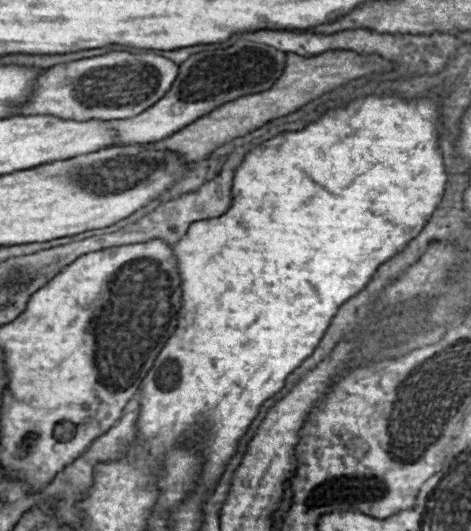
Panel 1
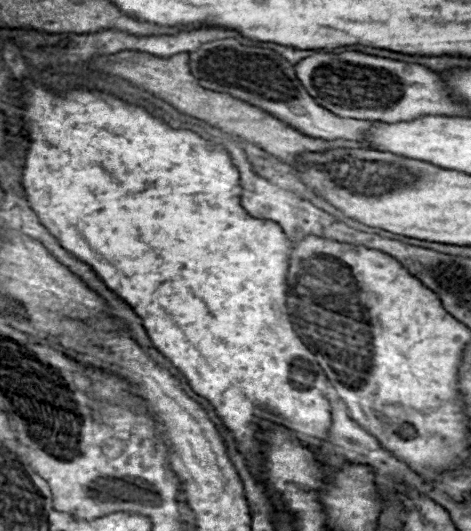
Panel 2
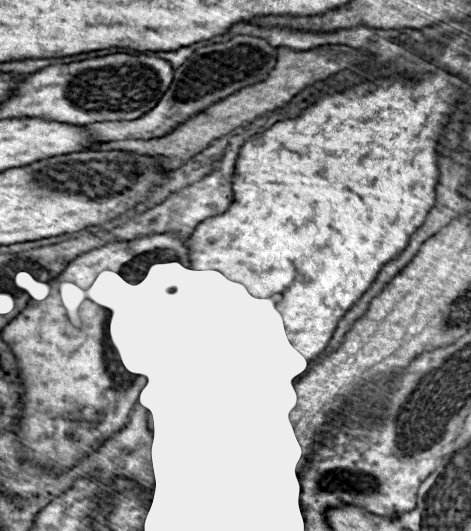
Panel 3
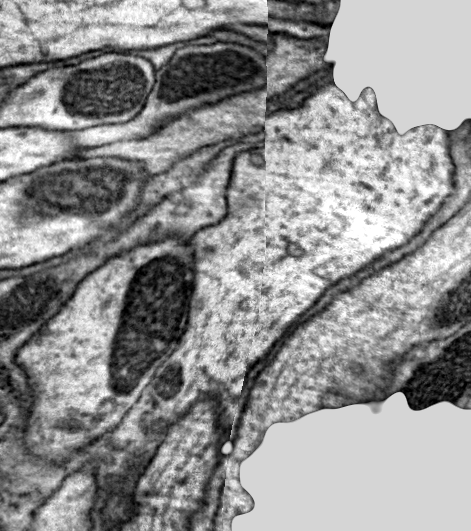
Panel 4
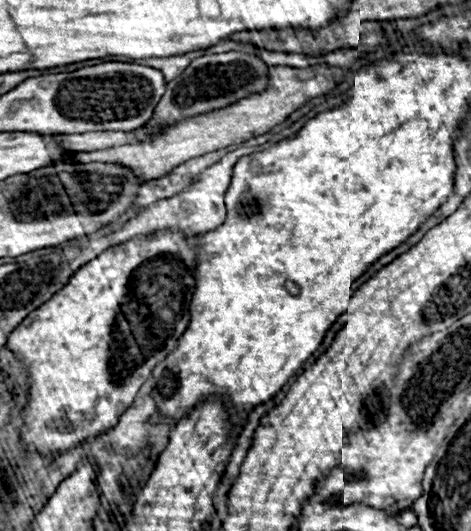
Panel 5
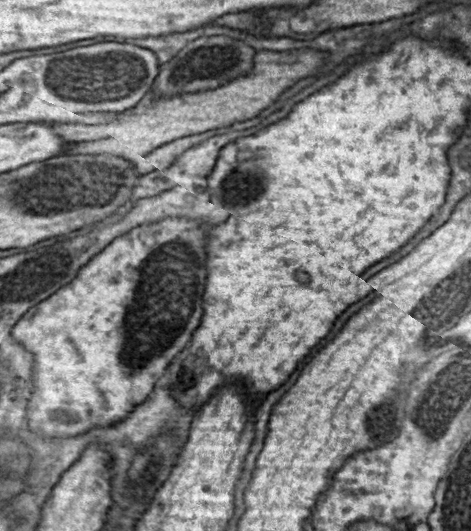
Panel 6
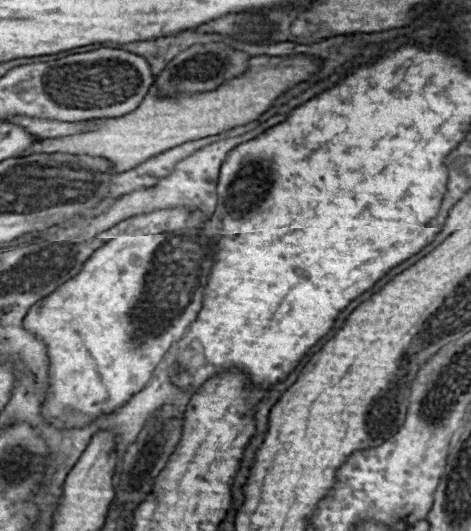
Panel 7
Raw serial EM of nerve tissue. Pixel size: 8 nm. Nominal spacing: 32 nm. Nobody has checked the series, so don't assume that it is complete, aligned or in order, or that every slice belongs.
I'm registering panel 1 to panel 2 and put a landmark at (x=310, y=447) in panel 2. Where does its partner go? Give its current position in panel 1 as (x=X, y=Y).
(x=160, y=447)

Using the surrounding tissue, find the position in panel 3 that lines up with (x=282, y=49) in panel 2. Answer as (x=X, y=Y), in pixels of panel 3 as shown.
(x=189, y=50)

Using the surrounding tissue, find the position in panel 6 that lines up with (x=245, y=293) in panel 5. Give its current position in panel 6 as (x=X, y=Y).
(x=256, y=283)

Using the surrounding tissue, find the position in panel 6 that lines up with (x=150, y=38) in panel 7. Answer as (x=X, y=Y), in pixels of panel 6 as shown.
(x=156, y=31)

